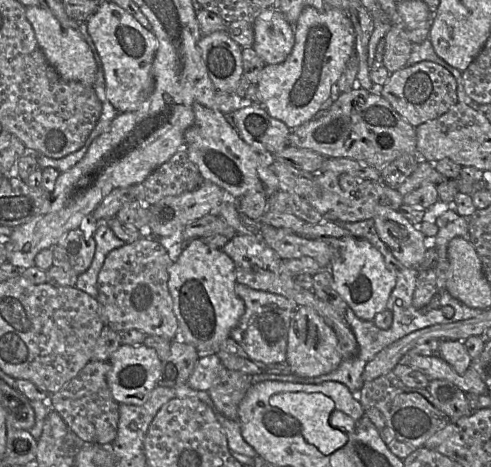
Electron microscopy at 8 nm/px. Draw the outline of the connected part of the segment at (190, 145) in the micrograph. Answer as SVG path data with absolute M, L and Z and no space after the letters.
M193 104L194 123L184 134L184 148L205 181L212 182L232 197L256 191L270 196L279 190L279 181L271 170L274 155L262 155L249 146L230 125L221 111Z

